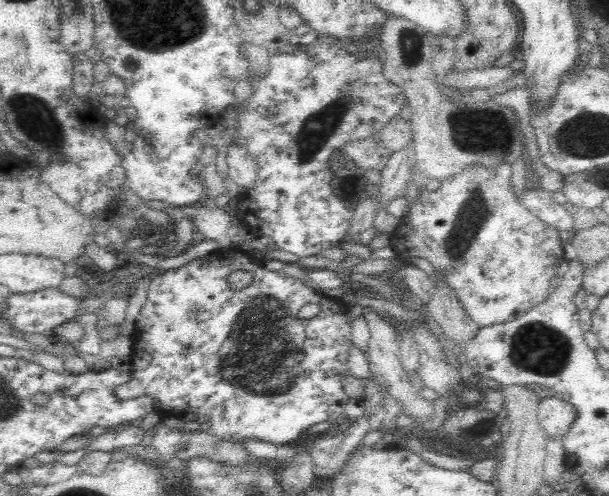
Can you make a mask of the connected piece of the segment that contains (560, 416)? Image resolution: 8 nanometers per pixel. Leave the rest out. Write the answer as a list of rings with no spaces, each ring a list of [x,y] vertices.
[[[548,392],[541,395],[537,418],[541,428],[545,431],[546,437],[560,441],[571,423],[574,423],[575,409],[570,403],[561,400],[554,394]]]

